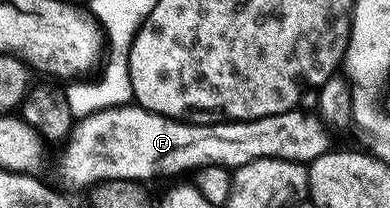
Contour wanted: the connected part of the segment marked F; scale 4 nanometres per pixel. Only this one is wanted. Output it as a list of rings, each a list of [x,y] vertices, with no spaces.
[[[135,105],[111,107],[75,120],[63,144],[60,175],[70,186],[88,189],[97,183],[105,183],[107,179],[149,181],[155,175],[180,175],[183,171],[192,173],[210,165],[235,169],[259,159],[285,159],[307,165],[329,150],[330,143],[324,130],[326,127],[320,115],[311,110],[293,109],[286,113],[274,113],[270,117],[233,119],[223,123],[185,123]]]

